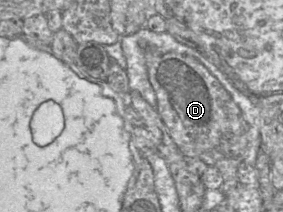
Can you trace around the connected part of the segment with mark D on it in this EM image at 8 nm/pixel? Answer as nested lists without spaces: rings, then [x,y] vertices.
[[[144,49],[150,83],[157,98],[159,113],[167,131],[184,157],[199,158],[208,166],[216,167],[223,178],[224,195],[239,184],[238,167],[245,160],[248,149],[248,124],[238,105],[220,82],[197,59],[186,54],[158,54],[156,49]]]

